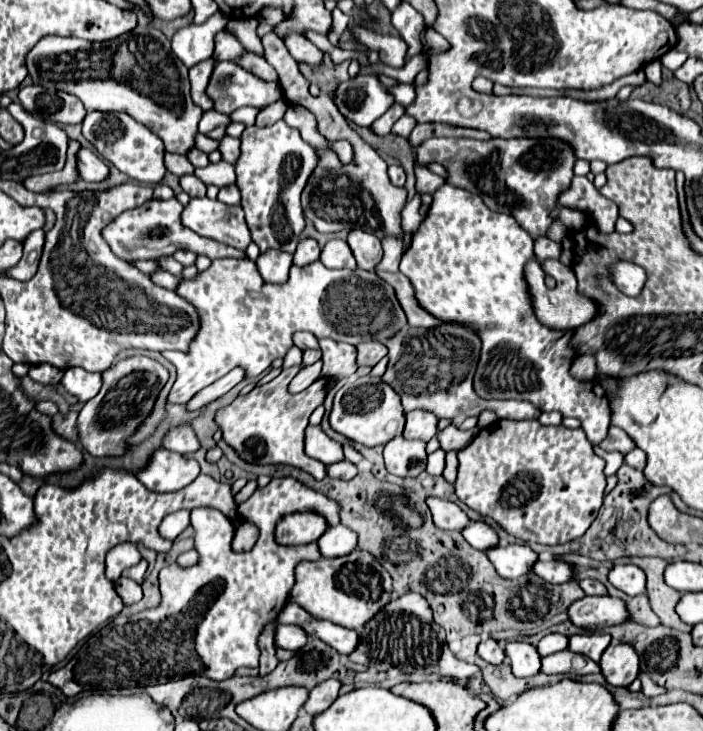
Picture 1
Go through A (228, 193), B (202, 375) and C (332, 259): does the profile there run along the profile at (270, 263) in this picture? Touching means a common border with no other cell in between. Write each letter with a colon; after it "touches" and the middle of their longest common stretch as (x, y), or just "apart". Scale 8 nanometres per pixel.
A: apart
B: touches (271, 282)
C: apart

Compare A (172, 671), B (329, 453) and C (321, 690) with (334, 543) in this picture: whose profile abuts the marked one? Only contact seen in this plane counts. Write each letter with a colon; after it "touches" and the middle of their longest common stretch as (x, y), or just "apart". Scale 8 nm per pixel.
A: touches (318, 549)
B: apart
C: apart

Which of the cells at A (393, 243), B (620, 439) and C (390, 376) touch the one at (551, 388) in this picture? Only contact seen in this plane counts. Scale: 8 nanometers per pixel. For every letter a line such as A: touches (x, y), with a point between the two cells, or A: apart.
A: touches (400, 260)
B: touches (605, 435)
C: touches (476, 368)

